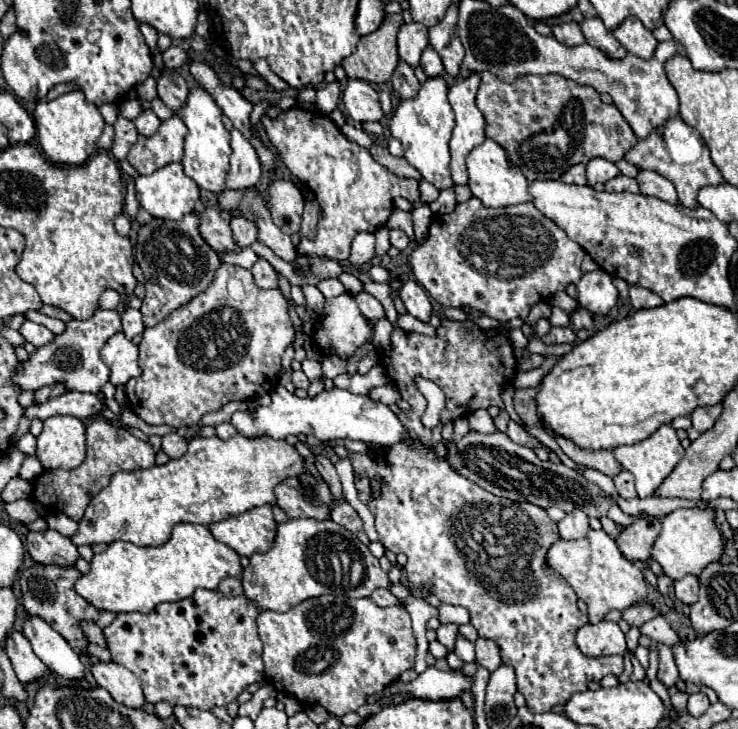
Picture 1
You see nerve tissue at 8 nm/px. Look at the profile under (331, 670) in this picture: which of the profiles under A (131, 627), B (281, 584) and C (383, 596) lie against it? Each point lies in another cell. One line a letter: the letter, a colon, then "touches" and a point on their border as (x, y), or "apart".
A: touches (262, 645)
B: touches (317, 596)
C: touches (382, 606)

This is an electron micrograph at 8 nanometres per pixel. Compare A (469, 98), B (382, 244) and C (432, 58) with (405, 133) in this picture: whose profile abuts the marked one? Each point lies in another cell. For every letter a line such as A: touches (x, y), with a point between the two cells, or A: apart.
A: touches (451, 133)
B: apart
C: touches (437, 75)

